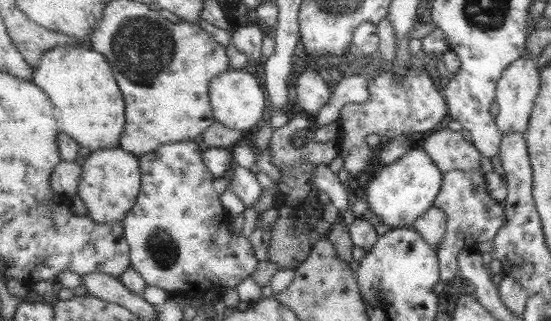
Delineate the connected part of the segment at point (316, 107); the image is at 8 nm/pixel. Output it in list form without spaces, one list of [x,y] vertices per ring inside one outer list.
[[[307,70],[296,79],[297,107],[312,116],[318,112],[330,101],[332,92],[329,88],[330,83],[321,78],[319,72]]]

